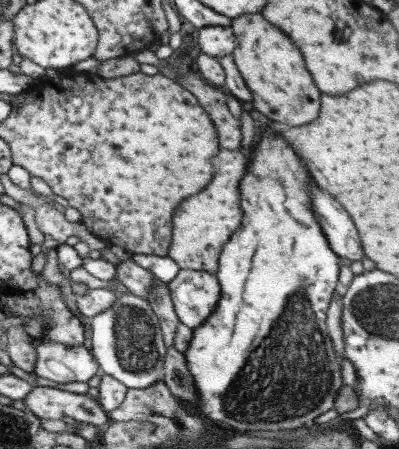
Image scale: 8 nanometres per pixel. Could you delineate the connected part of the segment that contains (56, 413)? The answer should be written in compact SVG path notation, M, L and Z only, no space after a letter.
M34 386L28 395L23 399L24 405L28 412L32 412L38 419L62 420L63 417L72 417L78 422L84 424L92 424L100 429L103 429L110 420L107 411L99 404L96 398L86 396L86 394L72 393L65 390L60 390L54 387L38 387Z

